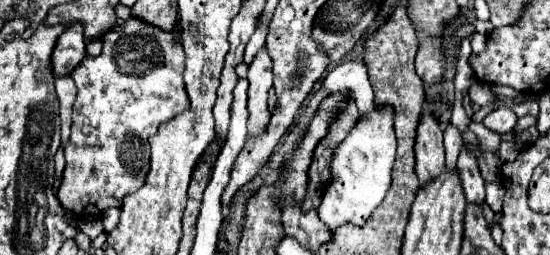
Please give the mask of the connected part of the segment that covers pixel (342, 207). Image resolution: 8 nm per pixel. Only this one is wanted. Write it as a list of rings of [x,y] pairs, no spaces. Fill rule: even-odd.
[[[374,109],[366,119],[360,119],[348,137],[340,143],[332,159],[332,185],[324,191],[318,207],[318,217],[330,231],[344,223],[364,225],[370,213],[384,201],[390,181],[392,163],[396,153],[396,137],[392,127],[392,109]]]

